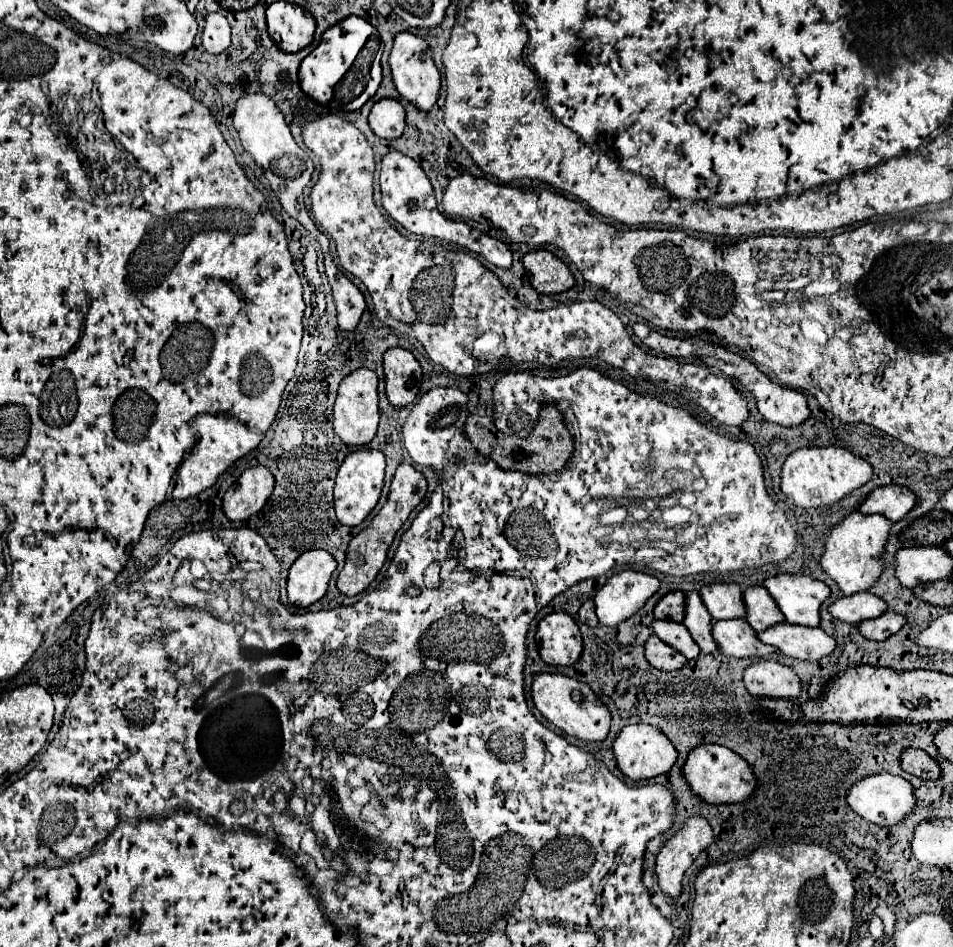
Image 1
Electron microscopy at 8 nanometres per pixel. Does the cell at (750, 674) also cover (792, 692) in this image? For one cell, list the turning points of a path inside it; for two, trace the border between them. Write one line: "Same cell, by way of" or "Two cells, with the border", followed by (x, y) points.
Same cell, by way of (778, 684)

